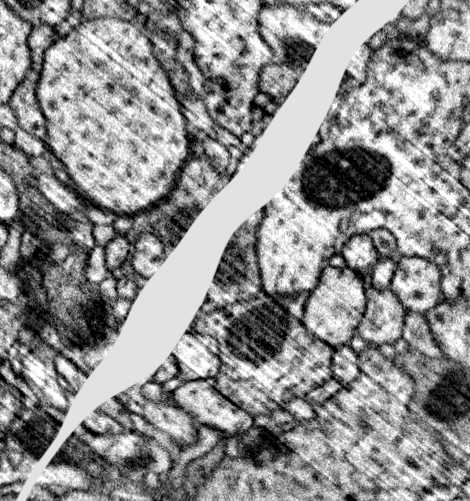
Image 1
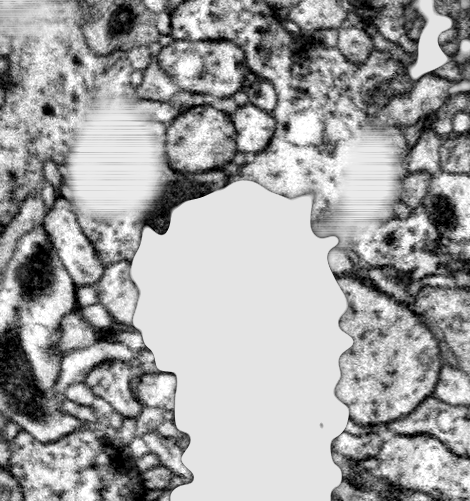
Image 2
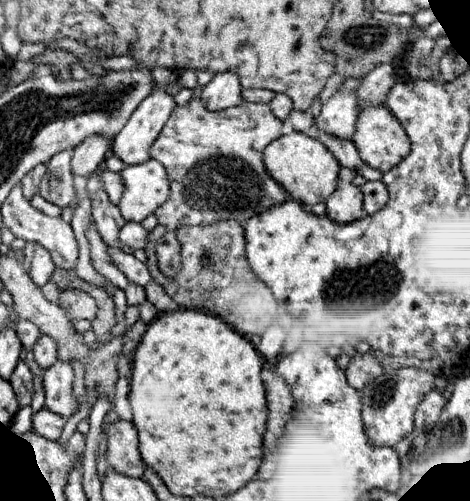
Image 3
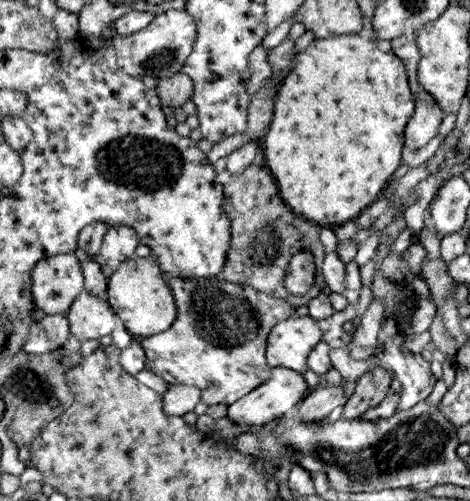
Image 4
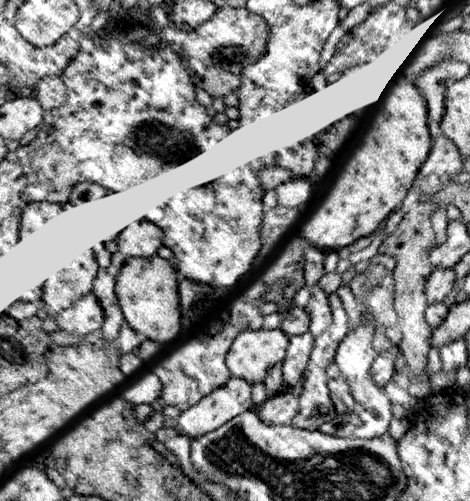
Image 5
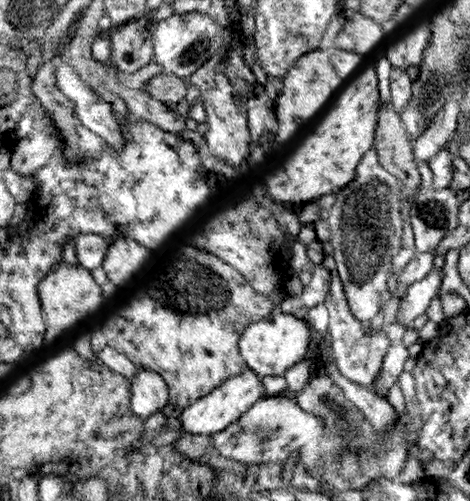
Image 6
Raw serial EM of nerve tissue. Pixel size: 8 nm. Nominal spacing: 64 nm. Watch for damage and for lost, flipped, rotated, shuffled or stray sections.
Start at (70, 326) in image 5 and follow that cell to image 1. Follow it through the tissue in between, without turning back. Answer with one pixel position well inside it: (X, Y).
(381, 320)

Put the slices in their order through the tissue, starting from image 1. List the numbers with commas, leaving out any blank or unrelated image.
1, 4, 3, 5, 2, 6

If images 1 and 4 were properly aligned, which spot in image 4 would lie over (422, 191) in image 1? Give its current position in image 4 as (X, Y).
(60, 182)

